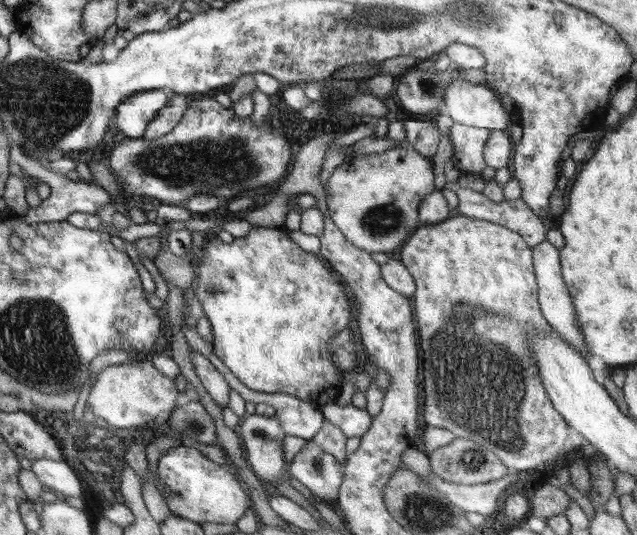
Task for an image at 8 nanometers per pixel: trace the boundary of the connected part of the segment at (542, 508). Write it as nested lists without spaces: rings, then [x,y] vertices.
[[[544,484],[534,491],[529,504],[531,505],[530,515],[546,519],[553,515],[562,515],[569,508],[571,498],[562,490],[562,487]]]

